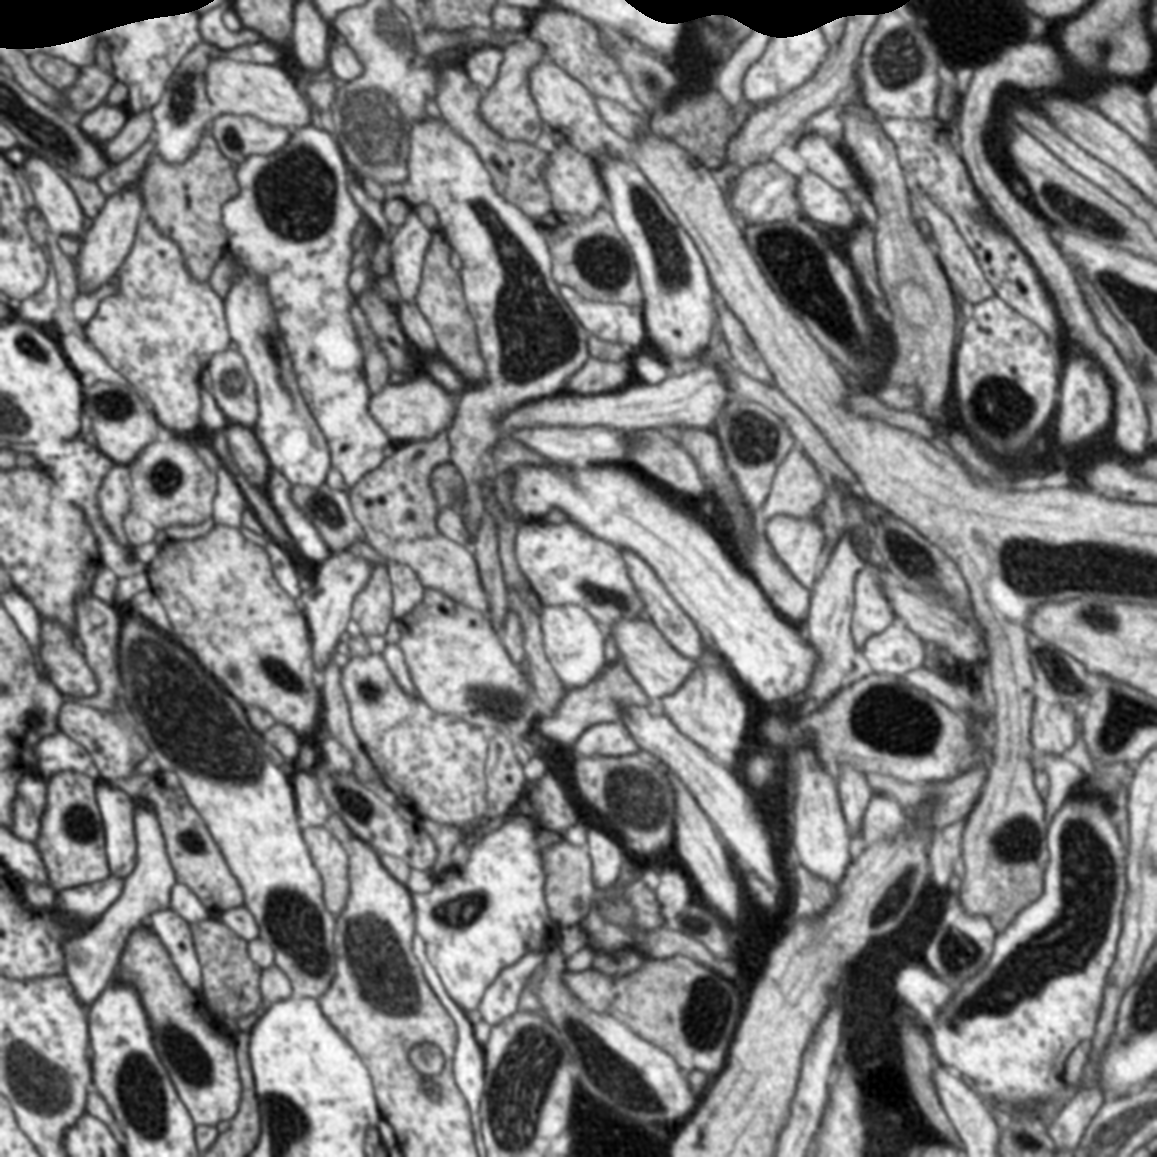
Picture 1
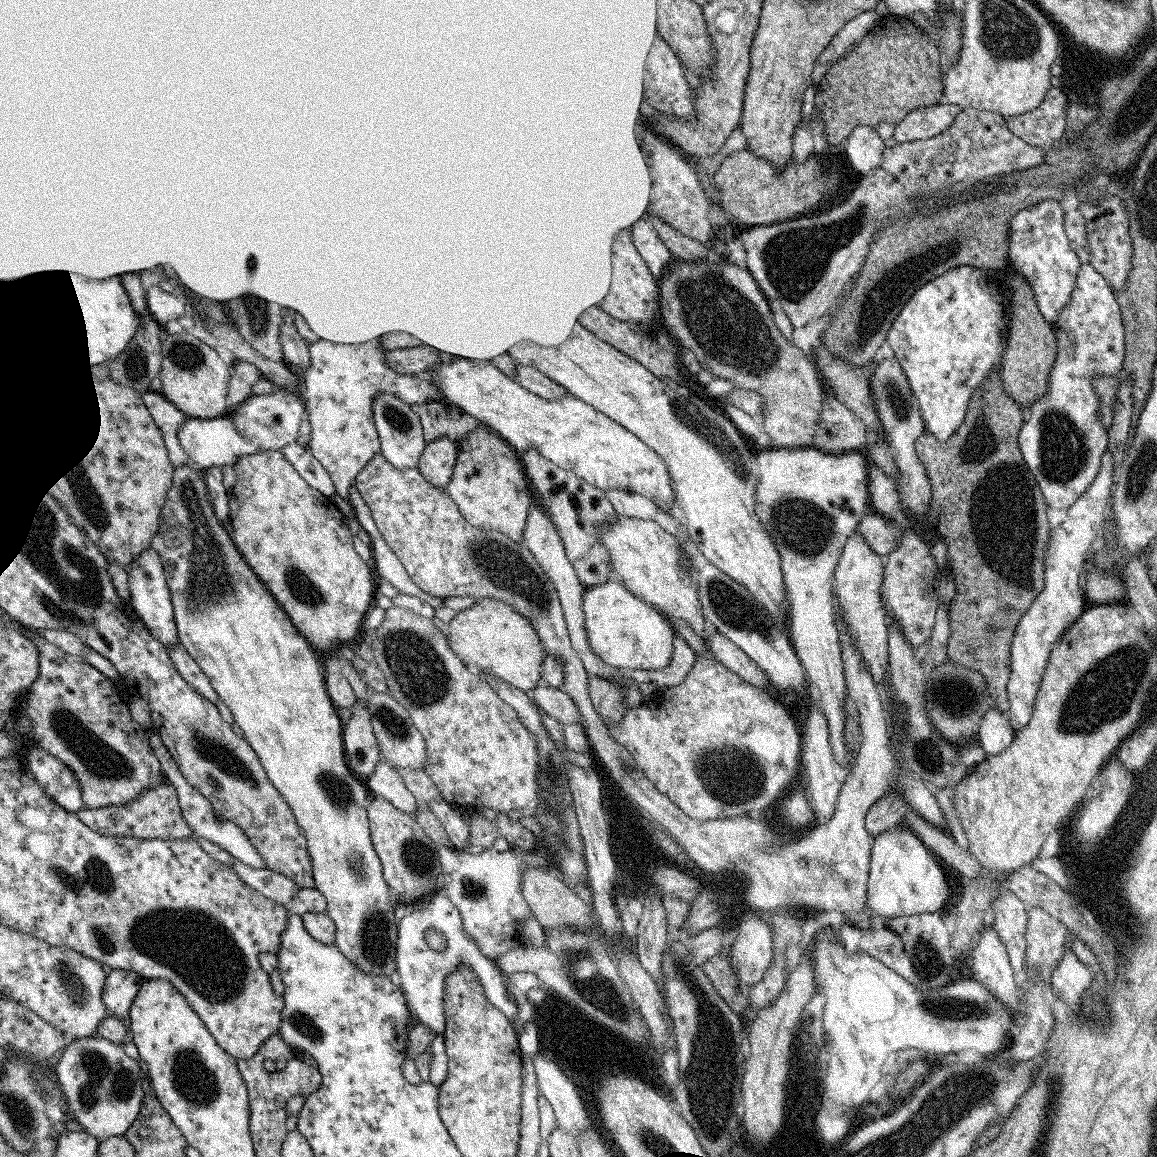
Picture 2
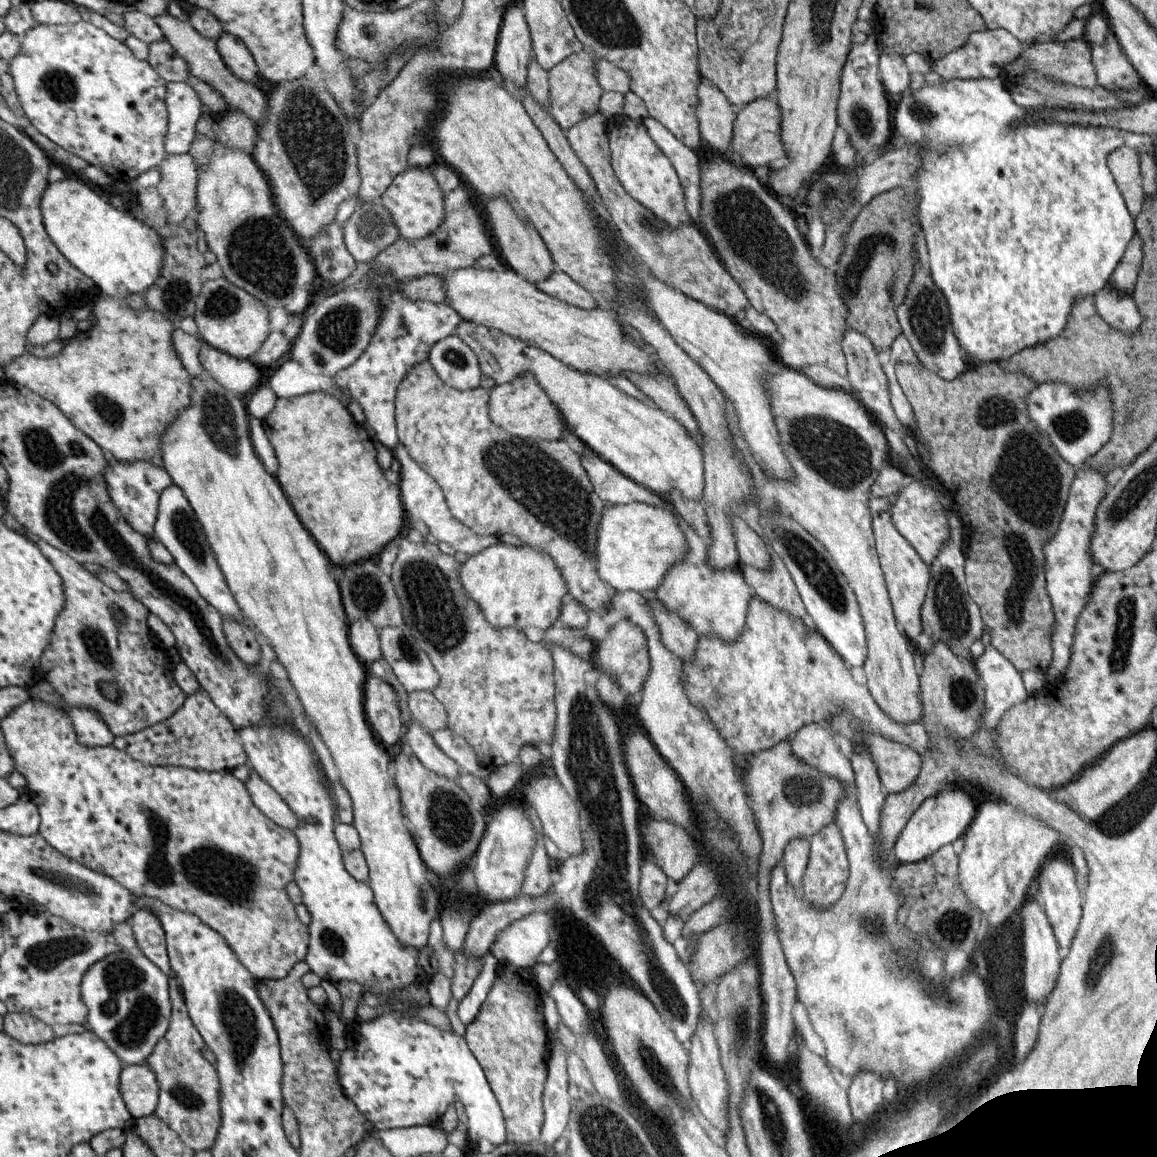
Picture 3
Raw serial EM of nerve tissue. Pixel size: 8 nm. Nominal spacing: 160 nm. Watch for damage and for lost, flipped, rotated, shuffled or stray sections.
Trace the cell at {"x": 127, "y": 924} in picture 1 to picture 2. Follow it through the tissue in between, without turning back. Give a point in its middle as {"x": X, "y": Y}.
{"x": 122, "y": 987}

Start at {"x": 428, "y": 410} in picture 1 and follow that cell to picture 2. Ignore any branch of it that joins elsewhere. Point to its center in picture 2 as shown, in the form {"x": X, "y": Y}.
{"x": 415, "y": 362}

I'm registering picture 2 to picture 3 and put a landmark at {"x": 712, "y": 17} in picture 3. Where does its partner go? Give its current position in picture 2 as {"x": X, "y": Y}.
{"x": 662, "y": 80}

